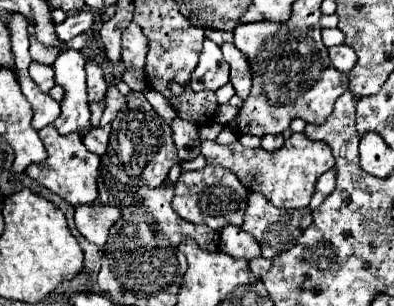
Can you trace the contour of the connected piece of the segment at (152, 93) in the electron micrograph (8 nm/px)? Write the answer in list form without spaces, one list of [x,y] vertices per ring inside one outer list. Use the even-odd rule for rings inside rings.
[[[148,88],[148,90],[144,90],[144,92],[146,92],[146,100],[156,108],[156,112],[158,112],[168,124],[172,122],[172,118],[178,116],[178,114],[174,112],[174,108],[168,104],[168,100],[166,100],[164,96],[160,96],[156,90],[150,90],[150,88]]]

